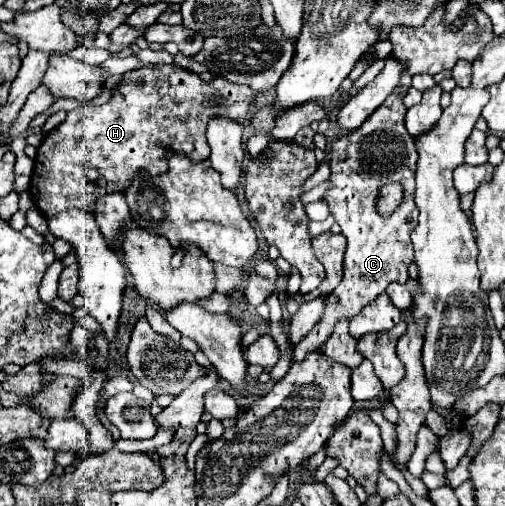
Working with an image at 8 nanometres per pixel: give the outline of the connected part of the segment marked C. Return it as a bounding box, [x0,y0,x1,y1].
[294,72,418,362]

